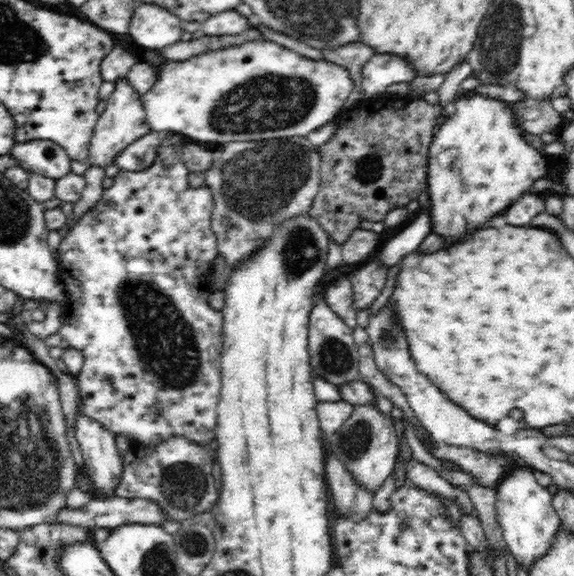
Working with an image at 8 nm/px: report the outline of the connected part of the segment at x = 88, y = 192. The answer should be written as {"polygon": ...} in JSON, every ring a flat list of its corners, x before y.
{"polygon":[[88,165,83,177,85,178,85,187,81,192,79,200,74,203,75,221,67,224,64,229,61,229,60,233,62,235,68,233,75,224,78,224,78,220,80,220,86,212,89,212,104,196,102,192,104,192,105,188,102,185,102,180,104,180,105,177,105,169]]}

